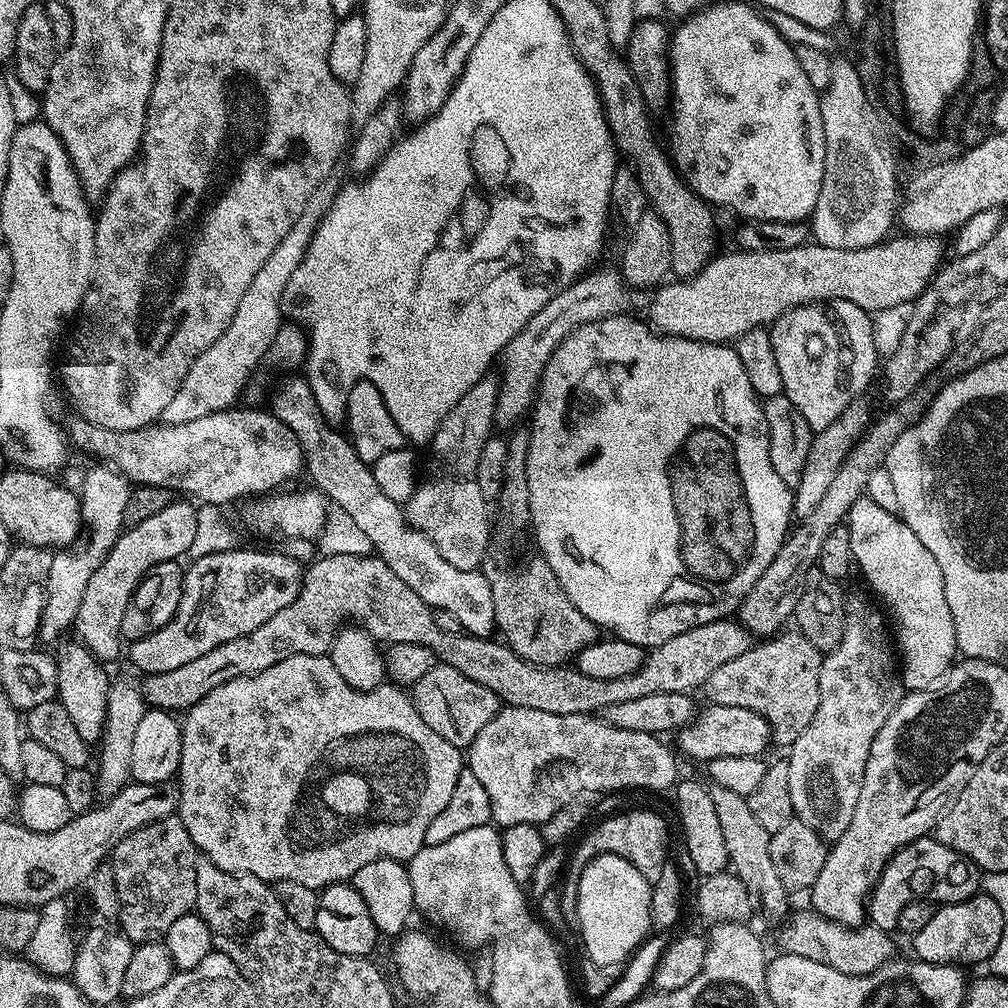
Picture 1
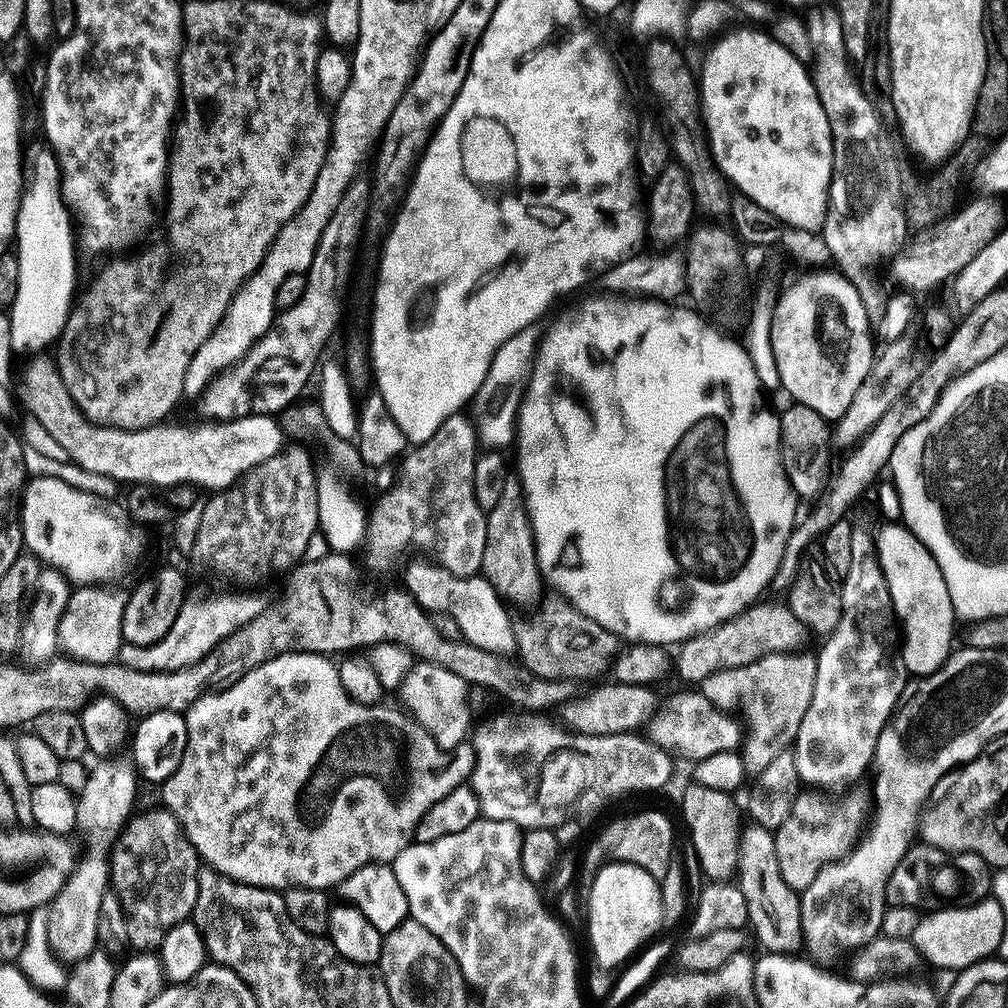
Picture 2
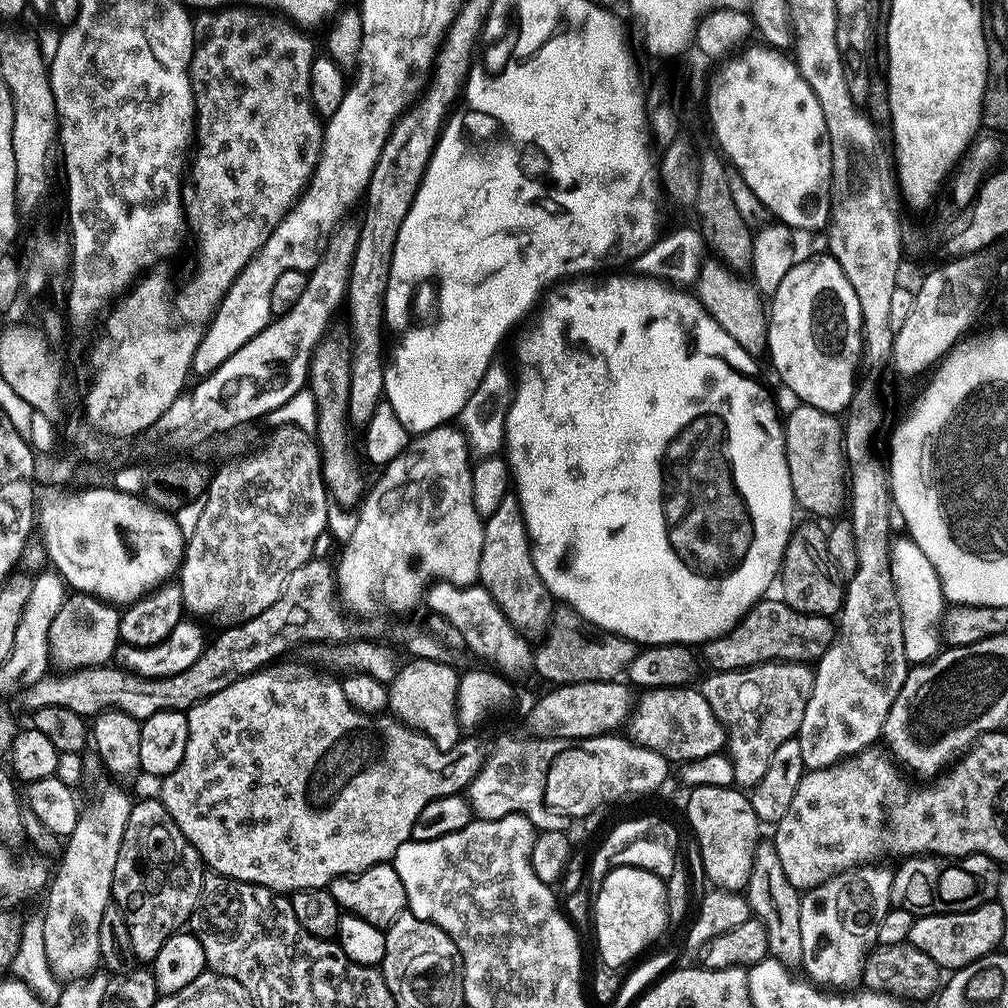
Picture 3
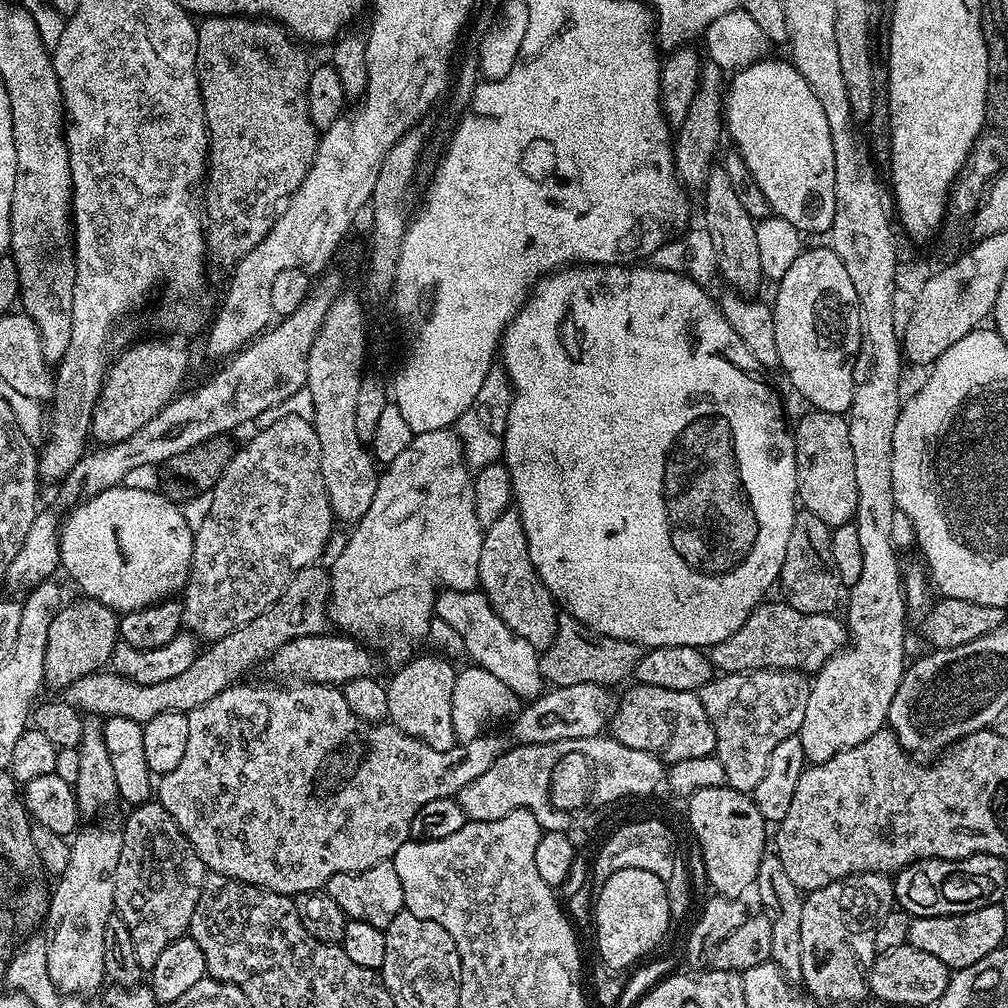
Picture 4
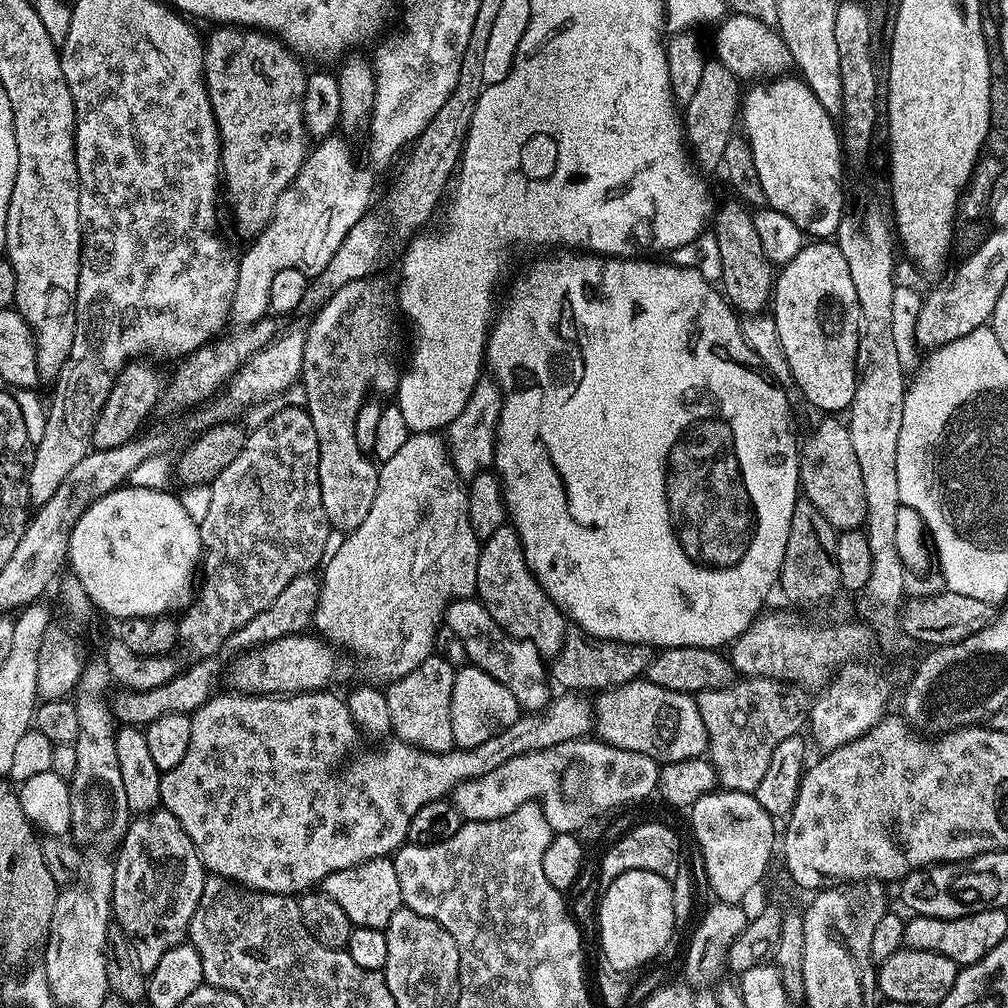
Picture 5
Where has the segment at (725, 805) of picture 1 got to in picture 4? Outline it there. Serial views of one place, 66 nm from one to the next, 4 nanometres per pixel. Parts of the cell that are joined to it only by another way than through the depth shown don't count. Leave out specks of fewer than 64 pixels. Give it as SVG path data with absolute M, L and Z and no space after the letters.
M765 854L758 866L754 892L764 903L763 911L770 917L770 960L784 975L787 984L799 985L802 981L802 906L804 896L800 889L790 882L790 874L782 866L780 857Z

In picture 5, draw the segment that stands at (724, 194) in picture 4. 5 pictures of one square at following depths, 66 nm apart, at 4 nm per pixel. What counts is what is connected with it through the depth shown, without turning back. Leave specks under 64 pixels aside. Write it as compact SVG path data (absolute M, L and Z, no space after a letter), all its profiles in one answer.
M735 203L726 205L716 216L714 233L722 262L719 283L733 309L745 317L753 317L771 305L774 295L774 264L768 259L766 250L762 250L762 238L758 238L758 230L752 221L753 213L743 203Z

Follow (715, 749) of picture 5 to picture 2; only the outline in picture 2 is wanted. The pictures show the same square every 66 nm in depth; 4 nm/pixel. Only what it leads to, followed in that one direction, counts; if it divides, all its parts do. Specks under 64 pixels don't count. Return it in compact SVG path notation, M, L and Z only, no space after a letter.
M804 651L766 654L748 666L718 670L698 685L698 691L715 708L738 714L746 727L742 755L749 773L766 770L773 758L778 758L778 754L795 745L798 726L802 726L802 718L806 718L806 710L810 710L810 702L814 698L816 656Z

